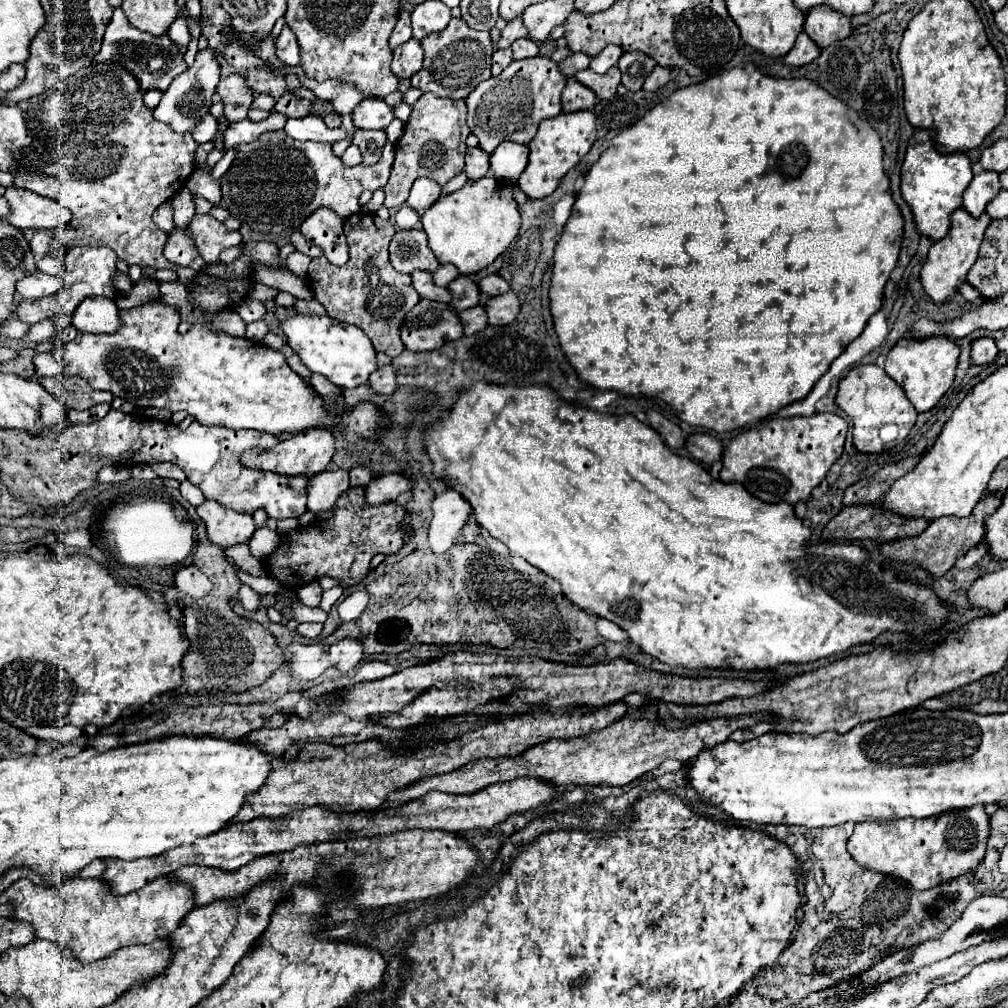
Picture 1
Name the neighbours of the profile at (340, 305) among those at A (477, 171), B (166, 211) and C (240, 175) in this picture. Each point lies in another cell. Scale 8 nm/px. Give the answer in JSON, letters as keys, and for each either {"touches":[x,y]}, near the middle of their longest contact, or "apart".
{"A":"apart","B":"apart","C":{"touches":[353,213]}}

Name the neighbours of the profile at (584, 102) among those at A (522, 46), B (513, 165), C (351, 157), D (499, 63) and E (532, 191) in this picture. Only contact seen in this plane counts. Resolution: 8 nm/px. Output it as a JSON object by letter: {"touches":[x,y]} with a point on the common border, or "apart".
{"A":"apart","B":"apart","C":"apart","D":"apart","E":{"touches":[577,111]}}

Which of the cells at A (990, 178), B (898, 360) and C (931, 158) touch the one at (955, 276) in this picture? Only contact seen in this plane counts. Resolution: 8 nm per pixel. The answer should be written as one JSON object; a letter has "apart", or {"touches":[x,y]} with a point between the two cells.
{"A":{"touches":[972,215]},"B":"apart","C":{"touches":[950,224]}}

